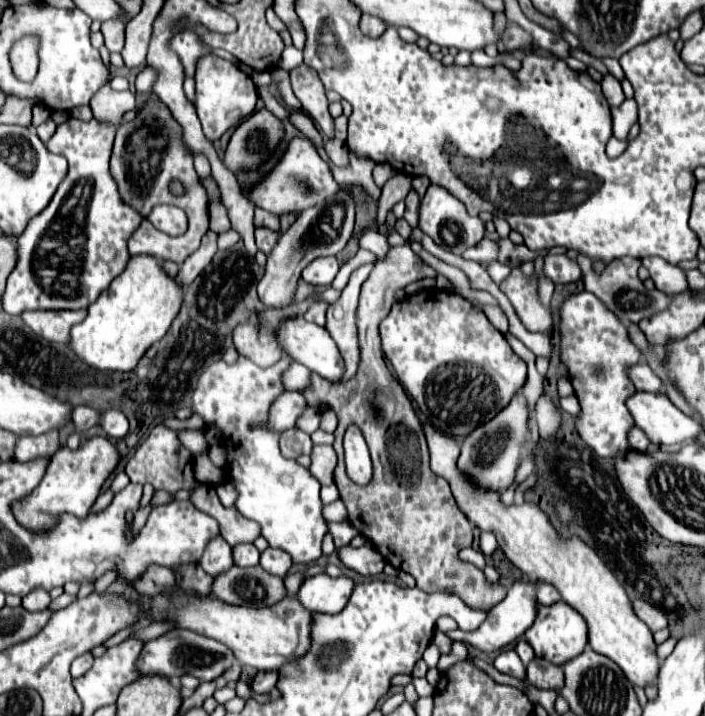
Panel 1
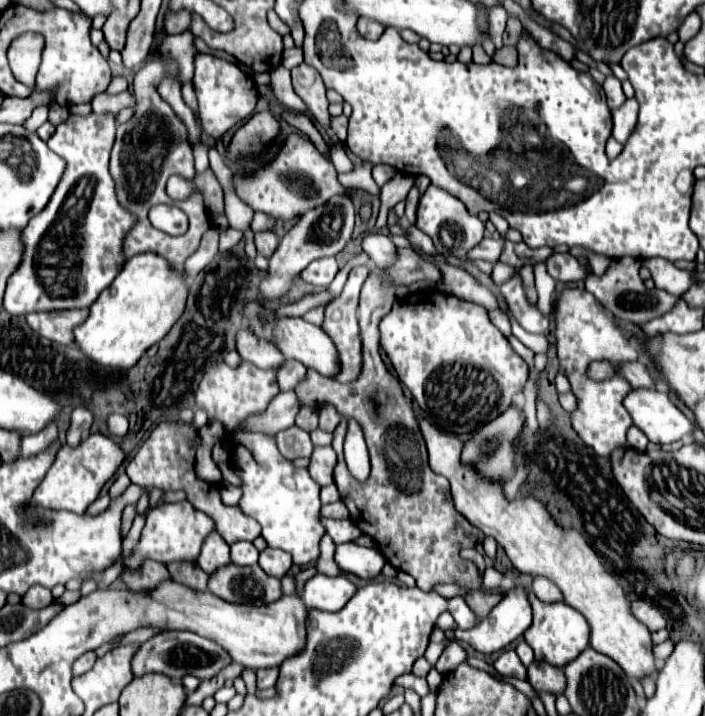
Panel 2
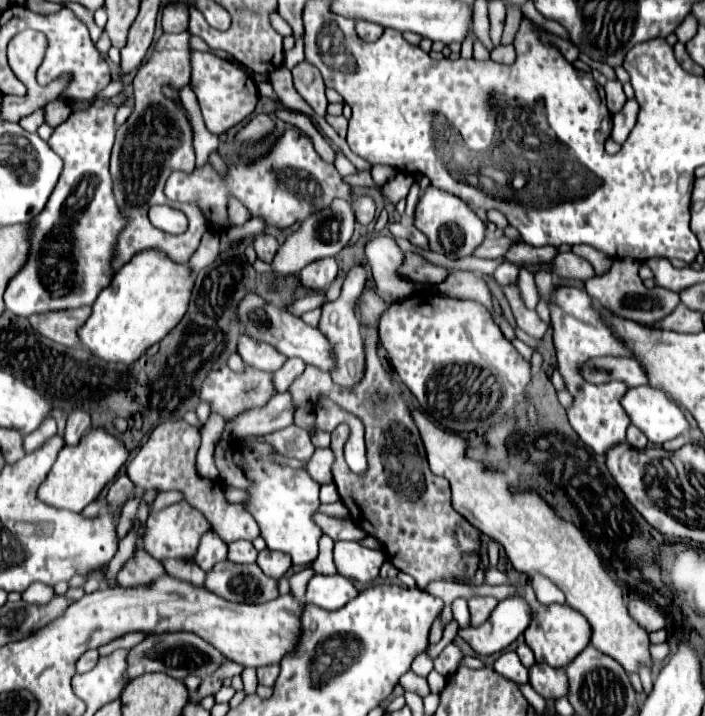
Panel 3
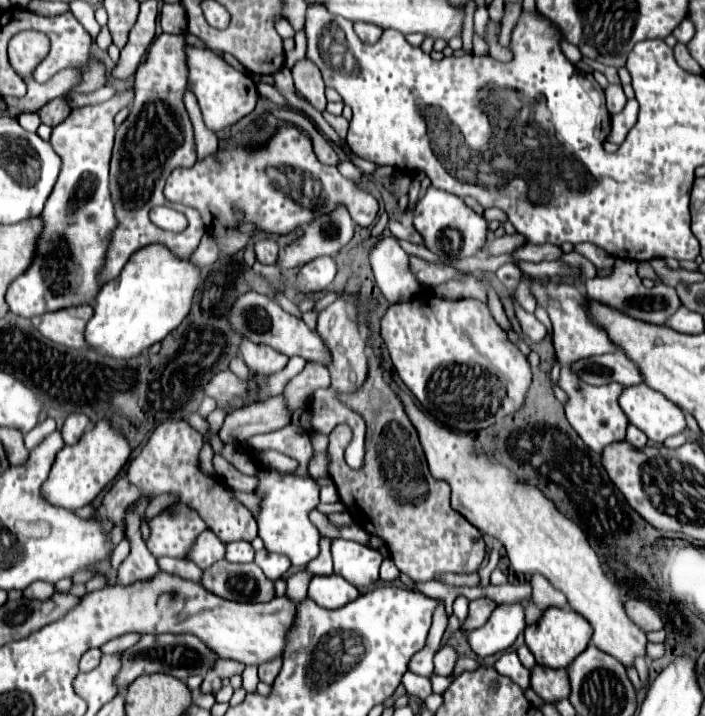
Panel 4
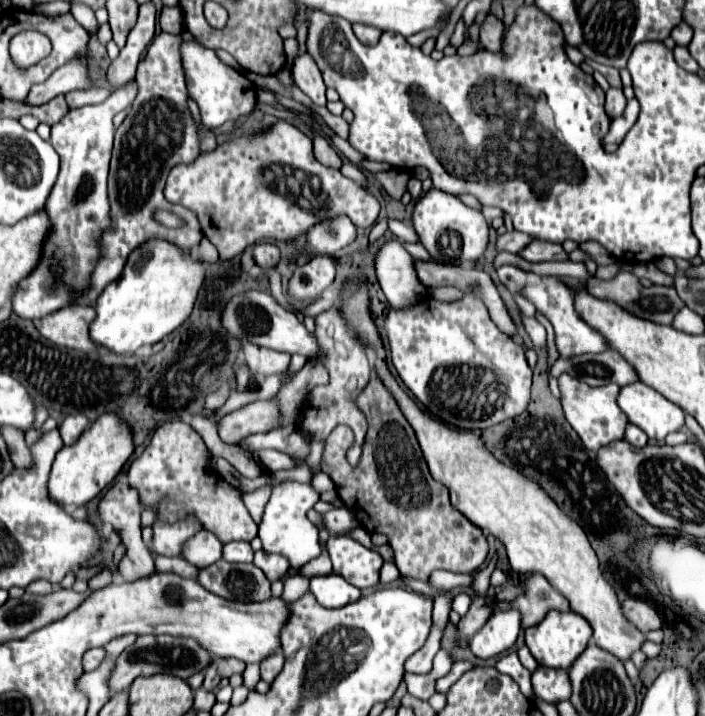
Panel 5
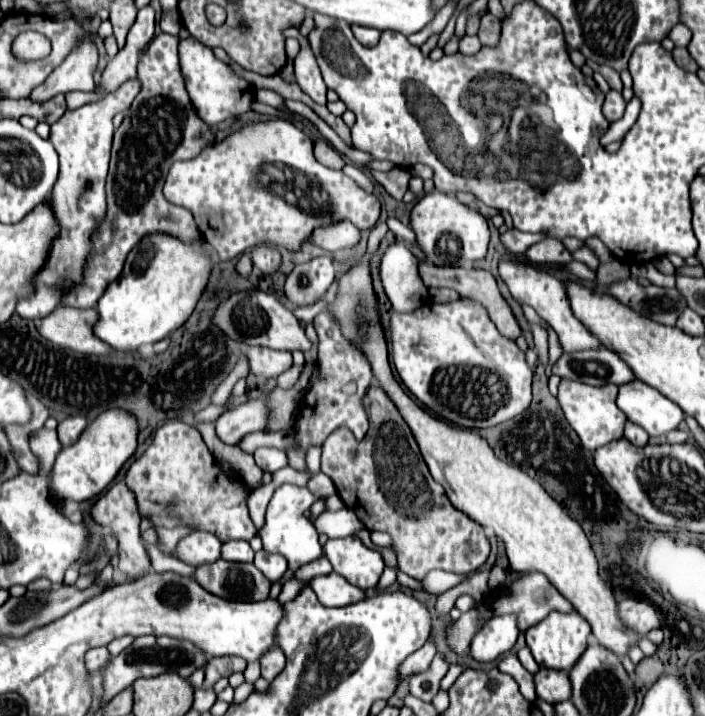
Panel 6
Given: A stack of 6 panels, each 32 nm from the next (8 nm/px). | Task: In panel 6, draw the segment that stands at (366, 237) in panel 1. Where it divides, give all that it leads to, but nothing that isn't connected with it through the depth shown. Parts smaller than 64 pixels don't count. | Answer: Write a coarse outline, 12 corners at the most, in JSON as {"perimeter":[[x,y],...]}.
{"perimeter":[[404,242],[384,250],[380,280],[396,312],[428,298]]}

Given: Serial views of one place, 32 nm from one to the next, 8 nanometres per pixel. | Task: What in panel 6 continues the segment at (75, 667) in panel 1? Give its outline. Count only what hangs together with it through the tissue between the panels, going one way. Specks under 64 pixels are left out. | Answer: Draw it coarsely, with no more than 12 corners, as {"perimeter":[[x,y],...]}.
{"perimeter":[[106,648],[86,652],[88,672],[96,672],[108,662]]}

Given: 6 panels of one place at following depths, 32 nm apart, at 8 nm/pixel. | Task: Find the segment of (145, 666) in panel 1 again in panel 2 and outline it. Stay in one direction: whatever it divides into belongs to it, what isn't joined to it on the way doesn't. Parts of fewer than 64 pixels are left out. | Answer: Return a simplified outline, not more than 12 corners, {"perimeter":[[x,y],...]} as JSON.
{"perimeter":[[164,630],[140,646],[136,676],[158,672],[210,680],[234,662],[188,630]]}

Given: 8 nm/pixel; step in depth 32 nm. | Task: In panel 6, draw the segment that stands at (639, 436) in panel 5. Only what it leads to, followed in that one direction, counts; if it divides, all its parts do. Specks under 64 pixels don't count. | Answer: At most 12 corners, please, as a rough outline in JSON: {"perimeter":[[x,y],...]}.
{"perimeter":[[626,422],[624,438],[646,446],[648,436],[640,426]]}

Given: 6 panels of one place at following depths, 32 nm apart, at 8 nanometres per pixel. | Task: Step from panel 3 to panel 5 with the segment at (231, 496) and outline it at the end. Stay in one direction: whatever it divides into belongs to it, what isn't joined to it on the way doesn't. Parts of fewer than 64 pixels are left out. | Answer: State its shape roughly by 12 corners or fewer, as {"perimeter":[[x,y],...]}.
{"perimeter":[[270,488],[242,494],[246,508],[259,525]]}

